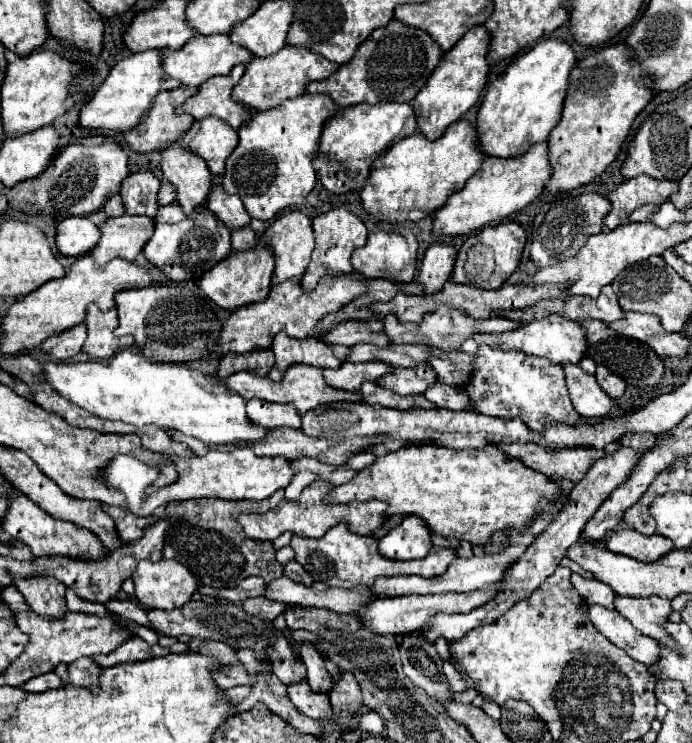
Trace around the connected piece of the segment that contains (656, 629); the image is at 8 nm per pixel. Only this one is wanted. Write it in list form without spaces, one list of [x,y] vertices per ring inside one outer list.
[[[614,597],[614,607],[620,615],[624,615],[640,633],[658,639],[660,643],[672,647],[672,639],[666,635],[662,625],[668,621],[672,613],[670,599],[666,597]]]

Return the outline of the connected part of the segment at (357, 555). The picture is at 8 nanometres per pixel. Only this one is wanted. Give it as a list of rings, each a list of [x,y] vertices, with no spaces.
[[[344,523],[332,527],[320,539],[306,539],[306,537],[294,535],[292,541],[290,541],[290,547],[296,553],[294,559],[314,577],[314,581],[322,581],[328,587],[372,585],[374,579],[380,577],[380,575],[386,575],[386,577],[394,577],[394,575],[434,577],[434,575],[442,575],[448,569],[448,565],[458,557],[452,547],[448,547],[448,549],[432,547],[430,553],[424,559],[418,559],[418,561],[392,561],[392,559],[386,559],[386,557],[382,557],[378,553],[374,537],[354,535],[354,533],[350,533],[346,529]]]

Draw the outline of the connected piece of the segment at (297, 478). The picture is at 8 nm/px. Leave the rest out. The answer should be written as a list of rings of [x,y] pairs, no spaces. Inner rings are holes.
[[[311,471],[295,474],[290,484],[284,490],[286,498],[290,501],[297,501],[303,489],[316,480],[318,480],[318,477]]]

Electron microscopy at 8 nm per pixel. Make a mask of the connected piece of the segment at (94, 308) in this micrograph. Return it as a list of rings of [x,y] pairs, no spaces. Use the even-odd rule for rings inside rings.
[[[88,305],[88,311],[86,311],[88,339],[82,351],[98,359],[110,359],[112,355],[116,355],[116,351],[130,347],[134,343],[134,337],[132,335],[116,337],[112,333],[116,325],[118,325],[116,309],[102,311],[98,305]]]

